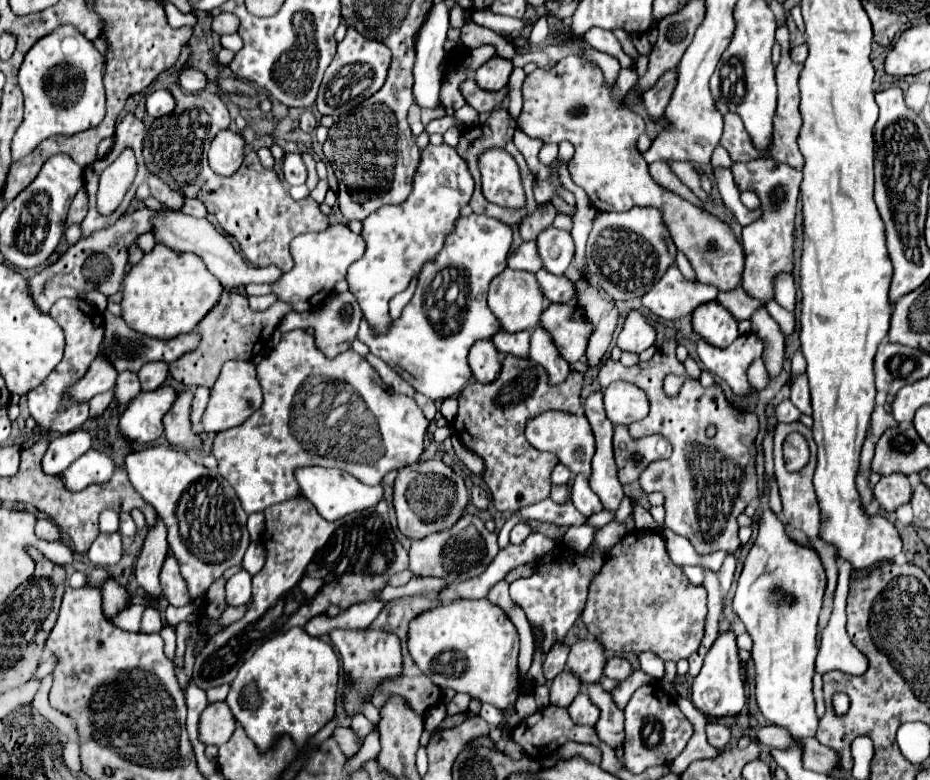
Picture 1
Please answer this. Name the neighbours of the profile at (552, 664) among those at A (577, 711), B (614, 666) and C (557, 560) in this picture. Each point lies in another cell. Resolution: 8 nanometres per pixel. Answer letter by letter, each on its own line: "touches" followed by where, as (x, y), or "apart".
A: apart
B: apart
C: touches (552, 646)

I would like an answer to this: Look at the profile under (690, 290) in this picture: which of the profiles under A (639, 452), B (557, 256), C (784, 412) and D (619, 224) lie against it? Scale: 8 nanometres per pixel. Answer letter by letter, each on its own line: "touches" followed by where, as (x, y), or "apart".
A: apart
B: apart
C: apart
D: touches (658, 280)

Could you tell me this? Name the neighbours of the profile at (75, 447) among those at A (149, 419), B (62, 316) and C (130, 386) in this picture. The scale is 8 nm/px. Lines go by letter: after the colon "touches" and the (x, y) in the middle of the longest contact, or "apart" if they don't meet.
A: apart
B: touches (66, 433)
C: apart

